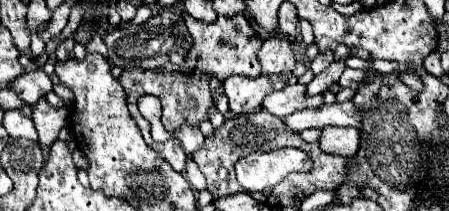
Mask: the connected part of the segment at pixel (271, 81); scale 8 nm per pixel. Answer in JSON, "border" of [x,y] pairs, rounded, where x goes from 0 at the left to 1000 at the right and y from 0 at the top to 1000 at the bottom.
{"border":[[[650,341],[575,360],[566,379],[548,360],[512,360],[494,389],[499,445],[508,455],[508,502],[521,540],[557,540],[575,521],[588,455],[597,455],[597,436],[633,398],[659,398],[659,370]]]}

